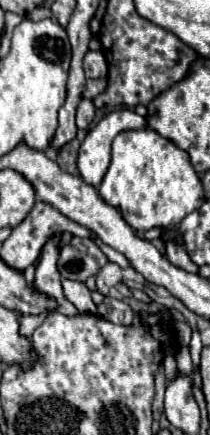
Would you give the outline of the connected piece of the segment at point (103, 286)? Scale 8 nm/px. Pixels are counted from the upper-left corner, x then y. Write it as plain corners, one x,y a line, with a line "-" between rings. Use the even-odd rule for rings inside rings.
106,263
104,269
96,275
96,289
102,295
108,295
108,291
122,281
122,269
116,263

